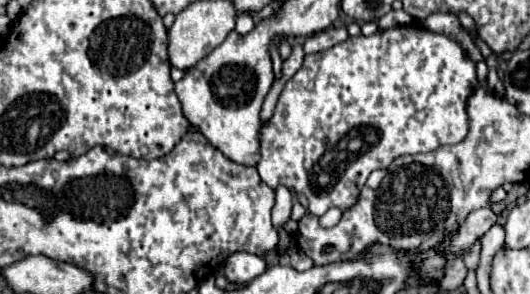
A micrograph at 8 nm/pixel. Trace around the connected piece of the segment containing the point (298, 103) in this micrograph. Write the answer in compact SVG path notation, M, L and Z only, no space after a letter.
M419 25L383 29L383 31L377 31L377 33L369 35L369 37L365 37L365 35L349 37L347 41L337 43L335 47L331 47L327 51L305 55L303 67L287 81L287 85L283 87L283 91L279 95L279 101L277 101L277 107L275 107L275 115L261 125L261 131L259 131L259 145L261 145L259 153L261 153L261 159L257 163L259 175L273 189L277 189L279 185L285 185L287 189L295 191L297 201L309 213L313 213L317 217L321 217L331 207L347 211L347 209L351 209L359 201L361 187L365 185L365 181L367 181L367 177L369 177L371 171L375 171L375 169L387 169L401 155L429 153L429 151L435 151L441 145L461 143L467 137L467 133L469 133L467 99L477 89L477 85L479 85L477 83L477 63L471 61L471 57L463 49L463 45L457 39L451 39L451 37L447 37L443 33L433 33L433 31L423 29Z

